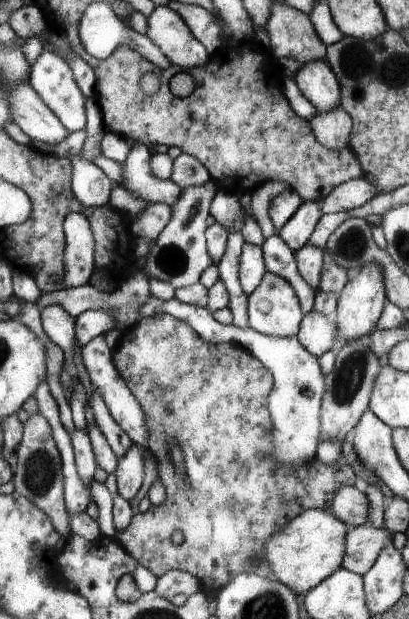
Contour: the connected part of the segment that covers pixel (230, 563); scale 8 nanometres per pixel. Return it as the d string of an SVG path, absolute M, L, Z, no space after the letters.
M155 317L155 319L149 319L147 323L139 321L129 333L123 335L121 349L113 353L113 365L117 365L117 371L121 373L125 385L129 385L129 393L133 393L133 397L137 397L137 403L141 405L141 411L145 413L145 443L159 465L159 483L163 485L165 497L167 497L153 511L147 511L143 515L135 513L131 517L129 527L125 527L123 531L117 533L117 541L129 553L129 557L133 557L133 561L147 567L157 579L161 579L161 575L165 575L167 571L189 573L189 575L197 577L197 581L201 583L201 591L205 595L215 595L215 591L221 585L229 583L229 579L233 579L233 575L237 575L237 573L253 573L259 577L269 577L269 565L265 563L261 545L271 535L271 531L281 527L287 519L291 519L297 513L307 511L307 509L319 509L319 511L329 513L329 503L331 503L333 491L337 487L345 487L345 485L353 487L355 485L355 479L357 479L355 473L341 459L333 467L325 467L319 461L311 461L309 465L293 467L289 471L283 467L275 467L273 459L269 457L269 447L271 447L269 439L273 433L273 421L271 421L271 413L269 413L269 395L273 393L273 373L269 373L269 369L265 369L265 365L261 365L261 361L257 361L257 357L253 357L253 353L249 353L249 349L241 347L239 343L225 341L225 343L211 345L211 343L201 341L197 337L197 333L193 331L193 327L185 319Z

